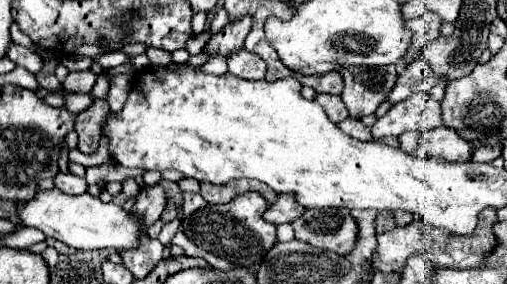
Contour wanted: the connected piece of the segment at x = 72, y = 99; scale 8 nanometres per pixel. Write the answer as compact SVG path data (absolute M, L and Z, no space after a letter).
M59 92L65 98L65 108L69 108L71 112L79 114L79 110L85 110L87 106L91 106L91 96L89 94L75 94L75 92Z

